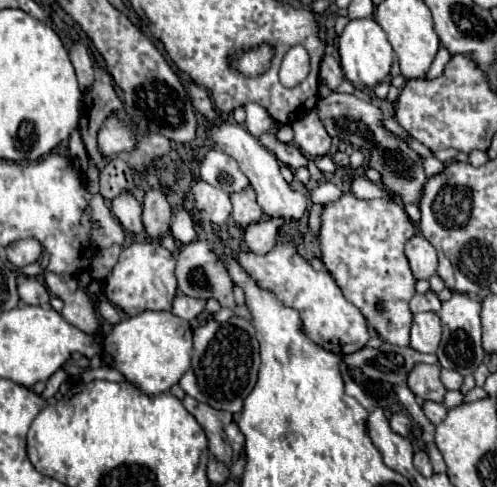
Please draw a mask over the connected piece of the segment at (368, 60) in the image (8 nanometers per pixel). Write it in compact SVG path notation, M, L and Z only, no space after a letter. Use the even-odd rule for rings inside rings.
M374 18L350 20L338 38L338 52L340 52L344 74L354 86L374 88L390 74L390 66L394 60L392 46L390 46L384 30L380 28L380 24Z

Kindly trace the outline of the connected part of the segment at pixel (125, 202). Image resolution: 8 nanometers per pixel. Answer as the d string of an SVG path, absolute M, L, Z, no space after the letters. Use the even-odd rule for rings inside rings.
M122 192L120 196L116 196L110 204L112 214L120 220L120 224L124 226L124 230L128 232L142 232L142 206L140 202L130 194L130 192Z

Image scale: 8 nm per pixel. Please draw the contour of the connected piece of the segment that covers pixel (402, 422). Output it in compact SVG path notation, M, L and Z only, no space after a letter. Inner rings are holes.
M396 412L396 414L392 414L392 418L390 418L390 428L392 428L394 432L398 432L400 436L408 436L408 432L410 432L410 416L408 416L406 412Z

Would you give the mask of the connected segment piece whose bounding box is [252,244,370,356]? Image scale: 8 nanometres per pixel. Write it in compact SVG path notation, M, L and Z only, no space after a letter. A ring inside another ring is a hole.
M276 244L266 256L258 256L258 270L252 270L252 276L260 286L272 290L284 306L300 312L304 330L318 346L346 356L364 348L370 340L368 324L362 312L344 298L334 278L328 272L316 272L310 262L298 254L294 244Z

